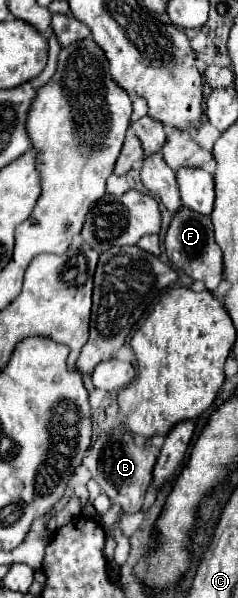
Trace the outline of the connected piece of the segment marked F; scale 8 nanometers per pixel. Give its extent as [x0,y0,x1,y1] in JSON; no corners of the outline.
[164,207,222,291]

